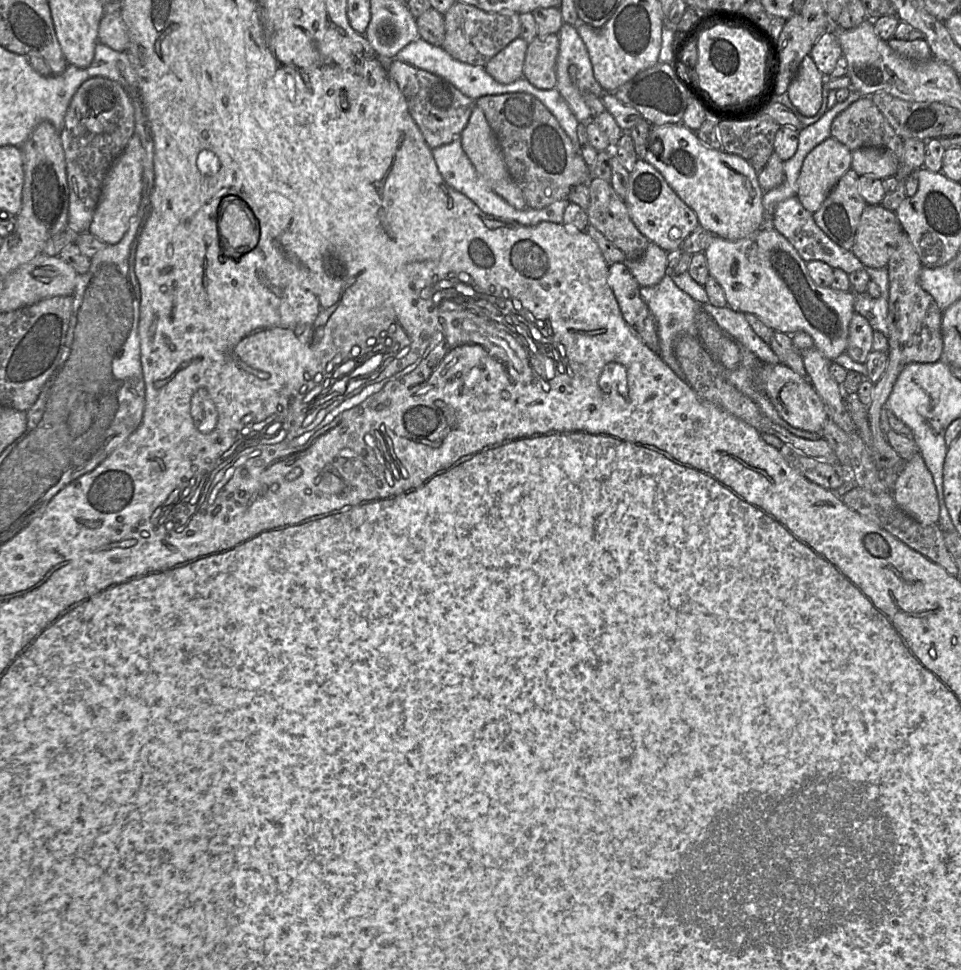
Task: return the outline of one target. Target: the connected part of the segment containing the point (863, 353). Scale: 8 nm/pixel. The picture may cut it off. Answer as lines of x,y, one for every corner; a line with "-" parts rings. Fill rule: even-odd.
855,312
849,324
848,345
846,353
858,363
865,363
873,350
873,333
869,321

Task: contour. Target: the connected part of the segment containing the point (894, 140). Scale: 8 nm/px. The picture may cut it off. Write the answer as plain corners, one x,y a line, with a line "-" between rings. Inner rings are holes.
862,96
834,118
831,136
851,151
862,147
889,149
902,165
904,140
894,131
870,96

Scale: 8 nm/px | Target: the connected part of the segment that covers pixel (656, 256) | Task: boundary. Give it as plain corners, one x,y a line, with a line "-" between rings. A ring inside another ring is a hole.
653,242
640,258
626,260
625,264
641,287
657,285
668,273
667,252

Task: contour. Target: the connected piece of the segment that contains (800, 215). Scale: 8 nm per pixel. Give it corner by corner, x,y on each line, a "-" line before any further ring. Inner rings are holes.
796,196
776,206
770,225
791,243
805,262
819,260
833,269
840,268
847,274
864,268
852,250
846,250
837,245
817,226
813,213
807,211

